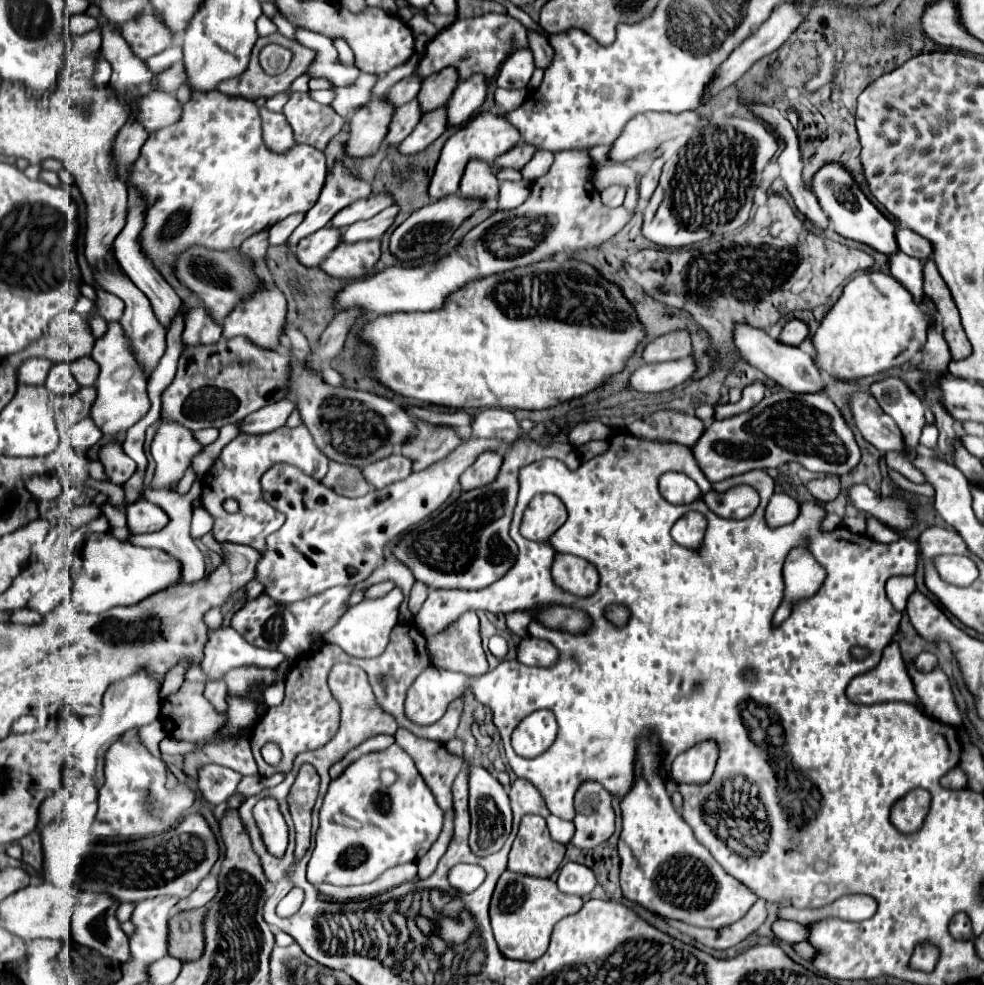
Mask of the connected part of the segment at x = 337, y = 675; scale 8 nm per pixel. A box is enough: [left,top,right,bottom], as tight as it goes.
[302,664,398,794]

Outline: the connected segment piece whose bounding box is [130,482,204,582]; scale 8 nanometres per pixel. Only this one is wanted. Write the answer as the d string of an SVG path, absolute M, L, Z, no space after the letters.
M194 482L192 490L186 494L186 496L180 496L176 494L174 490L168 490L168 492L158 492L158 490L152 490L152 488L144 488L144 498L158 504L160 508L166 510L166 514L170 516L170 524L160 530L160 532L154 532L154 534L144 534L144 536L134 536L130 542L136 544L136 546L150 546L150 548L158 548L162 552L168 552L170 556L174 556L178 562L180 562L180 574L182 574L182 580L184 582L194 582L194 580L200 580L204 578L204 556L202 552L198 550L194 538L190 536L190 518L192 518L192 502L200 496L200 482Z

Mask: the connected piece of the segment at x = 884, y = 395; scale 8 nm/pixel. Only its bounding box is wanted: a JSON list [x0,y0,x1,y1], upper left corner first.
[870,376,924,448]

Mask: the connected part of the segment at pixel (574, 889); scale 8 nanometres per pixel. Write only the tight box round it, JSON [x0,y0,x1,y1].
[556,862,598,898]

